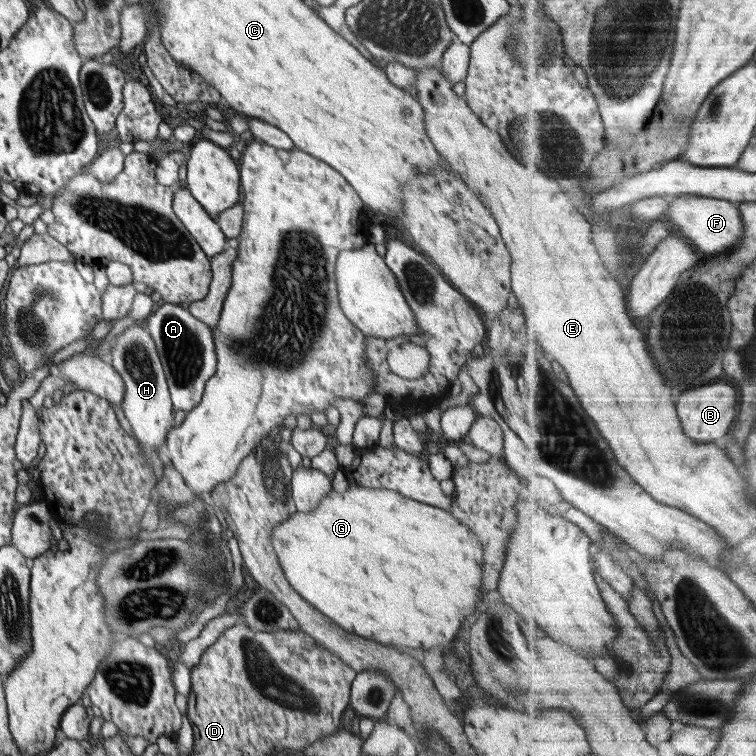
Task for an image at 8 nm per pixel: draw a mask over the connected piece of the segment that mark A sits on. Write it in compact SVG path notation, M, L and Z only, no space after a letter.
M166 302L146 318L143 325L155 342L168 383L173 407L179 413L190 412L203 397L206 383L214 376L217 354L213 331L185 306Z

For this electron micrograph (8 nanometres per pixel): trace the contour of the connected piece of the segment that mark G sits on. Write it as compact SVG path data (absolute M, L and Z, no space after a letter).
M350 484L344 493L331 491L313 508L310 512L293 512L287 520L279 522L273 528L270 543L273 544L276 554L280 559L280 564L289 584L297 590L302 598L313 604L320 612L323 612L335 624L342 629L354 633L357 636L370 641L378 642L388 646L406 646L418 650L419 648L428 651L435 646L442 649L450 649L450 644L454 637L458 635L458 630L462 628L464 620L468 616L474 616L478 610L482 609L482 598L480 598L480 588L482 588L482 571L484 549L476 534L470 527L466 527L450 510L445 511L429 504L421 503L417 500L402 496L399 492L388 489L366 488L356 484Z

